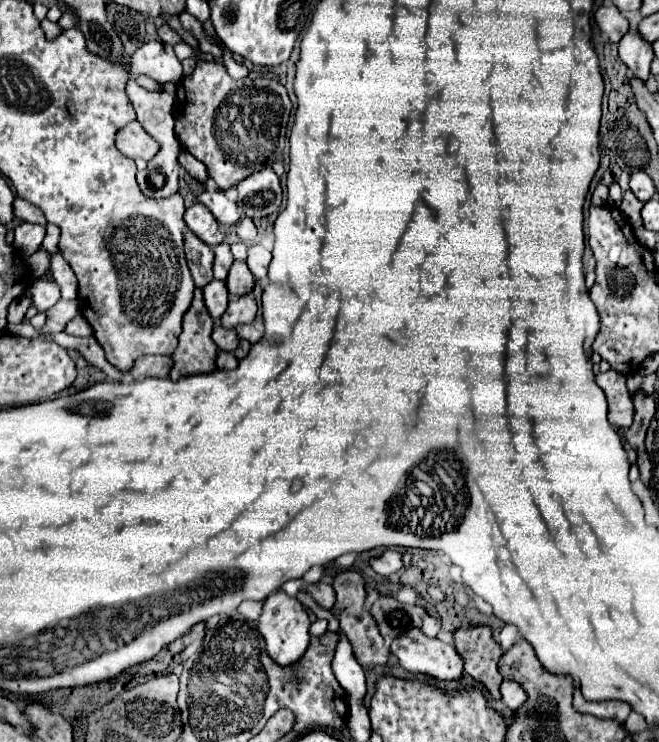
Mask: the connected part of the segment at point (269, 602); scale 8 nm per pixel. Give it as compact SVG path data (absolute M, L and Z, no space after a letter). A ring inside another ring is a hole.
M277 590L271 596L267 596L267 600L263 604L263 612L259 616L257 630L265 638L269 656L279 666L291 666L291 664L295 664L295 660L299 660L303 656L303 652L309 646L309 626L311 626L311 620L309 620L309 614L305 612L303 604L297 598L291 598L289 594L285 594L283 590Z

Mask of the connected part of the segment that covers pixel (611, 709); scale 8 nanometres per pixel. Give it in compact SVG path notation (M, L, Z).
M579 688L573 694L573 708L581 714L591 714L597 716L601 720L615 720L619 724L623 724L631 712L631 708L627 708L627 704L617 702L617 700L609 700L609 702L587 702Z

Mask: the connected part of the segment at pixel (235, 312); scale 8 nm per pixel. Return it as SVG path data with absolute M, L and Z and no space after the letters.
M231 296L229 308L221 316L223 328L235 328L239 324L251 324L257 314L257 304L253 296Z

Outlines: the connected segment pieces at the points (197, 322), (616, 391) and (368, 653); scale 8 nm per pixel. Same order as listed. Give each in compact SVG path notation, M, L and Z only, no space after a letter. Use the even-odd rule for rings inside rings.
M195 288L193 304L183 318L183 332L179 336L179 346L173 352L175 366L169 374L171 380L217 370L215 358L219 354L219 348L211 340L211 332L213 332L213 318L205 308L201 288Z
M609 370L597 374L597 384L609 402L609 422L617 428L629 428L633 420L633 398L625 384L625 376Z
M343 570L343 572L339 572L335 576L335 580L333 580L333 590L337 594L337 602L333 606L333 616L339 620L343 634L351 642L357 662L363 668L387 666L389 662L393 662L393 654L385 646L385 640L379 634L379 628L377 628L375 618L369 612L365 612L365 582L363 582L361 574L355 572L355 570Z

